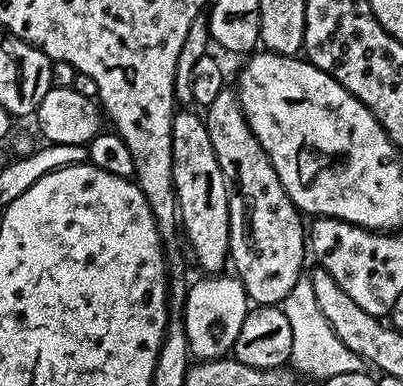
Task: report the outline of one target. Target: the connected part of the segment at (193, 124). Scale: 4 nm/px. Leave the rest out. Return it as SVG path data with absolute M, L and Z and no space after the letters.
M190 110L175 111L174 121L172 122L172 126L170 127L170 133L172 134L172 178L174 179L174 193L176 194L176 198L178 199L178 215L180 217L180 228L181 228L181 231L184 233L184 240L186 236L187 241L185 240L185 243L188 245L188 248L189 248L188 243L190 243L190 248L192 251L194 251L194 256L196 259L198 259L199 266L203 268L201 271L206 274L218 274L218 273L221 273L223 269L225 269L222 267L224 266L227 267L228 257L230 255L230 215L228 214L228 190L224 186L224 174L220 174L220 162L216 162L216 150L212 150L212 141L208 138L208 130L206 129L205 119L203 119L203 117L199 115L199 113L197 116L197 114L194 112L186 112L186 111L190 111Z

